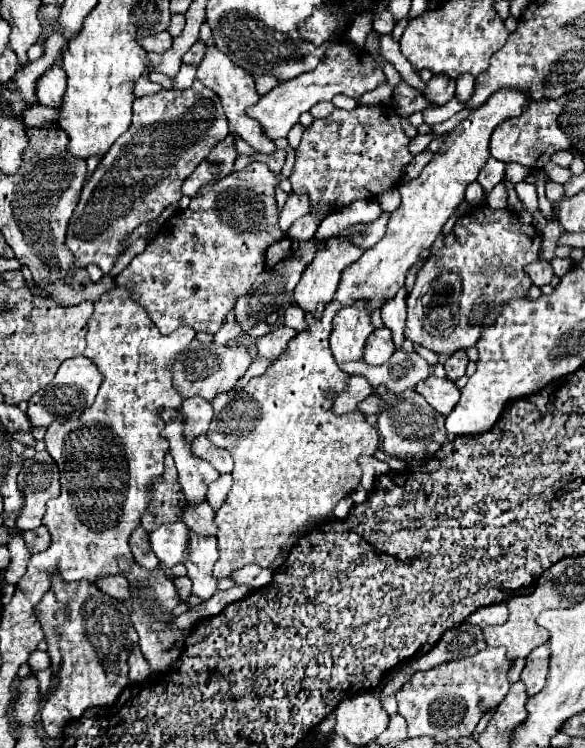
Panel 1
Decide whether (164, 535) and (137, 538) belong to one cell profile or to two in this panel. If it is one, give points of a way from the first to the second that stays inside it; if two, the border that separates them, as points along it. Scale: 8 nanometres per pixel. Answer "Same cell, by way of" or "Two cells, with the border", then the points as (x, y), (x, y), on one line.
Two cells, with the border (149, 534), (153, 552), (156, 554), (156, 557), (158, 557), (158, 559), (160, 560), (161, 566)

